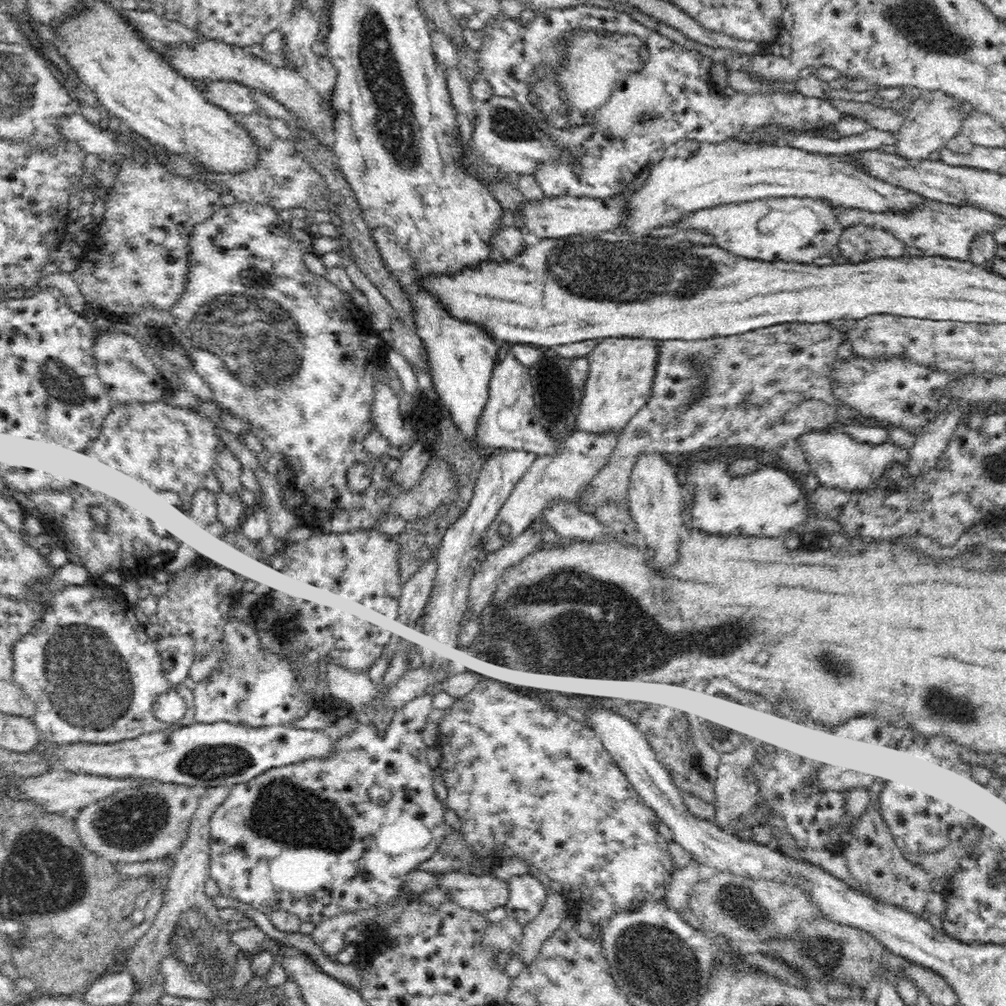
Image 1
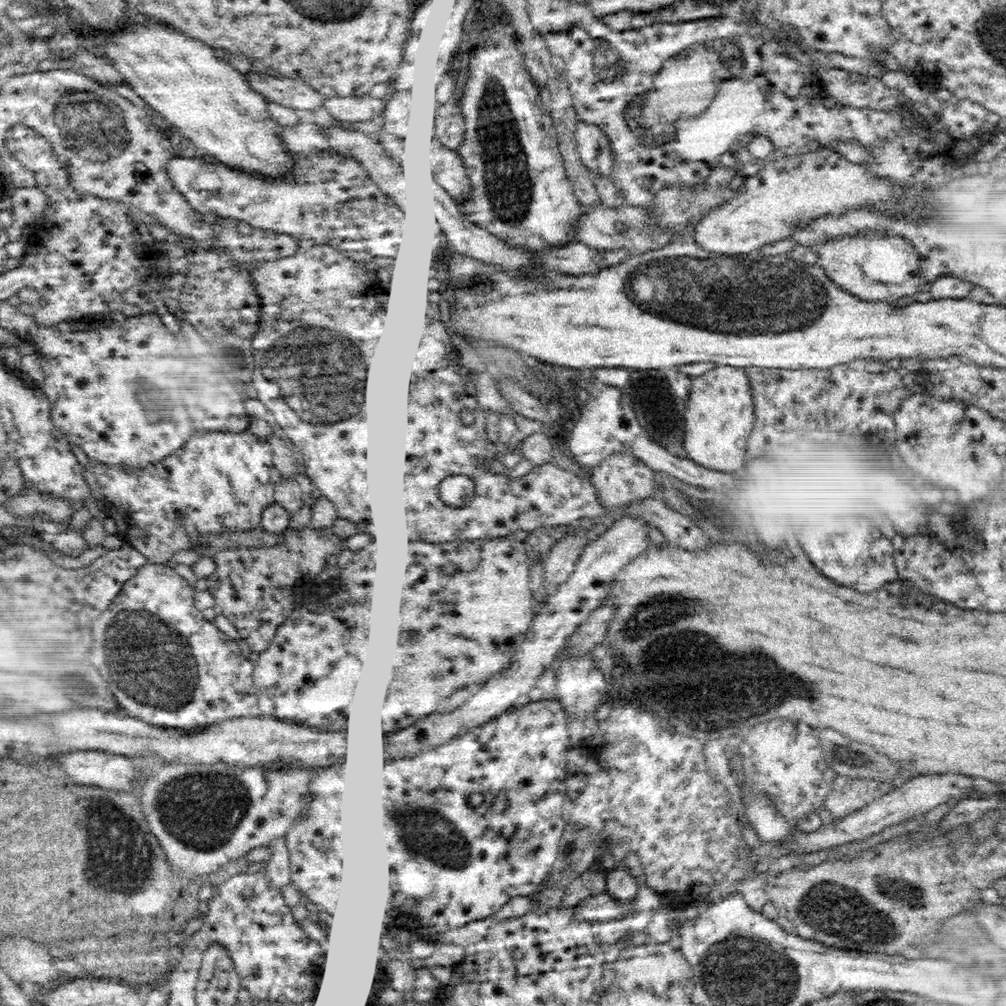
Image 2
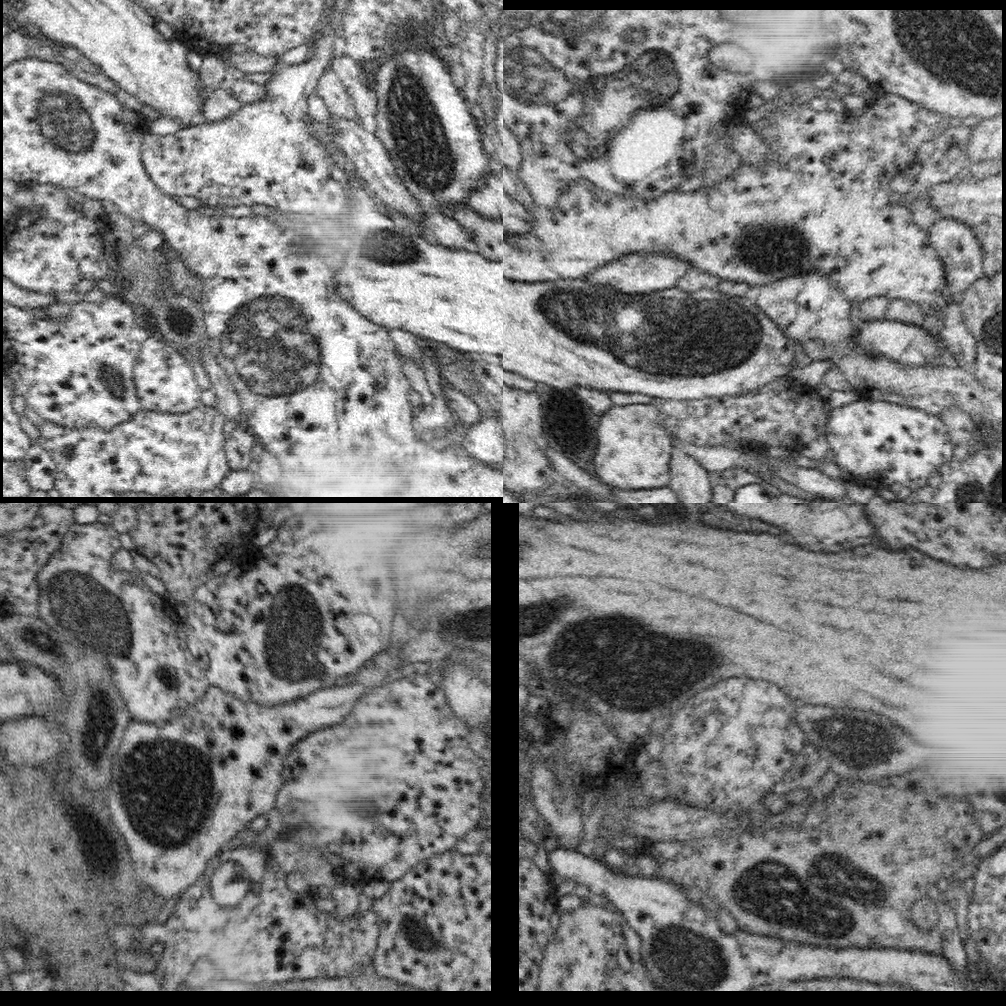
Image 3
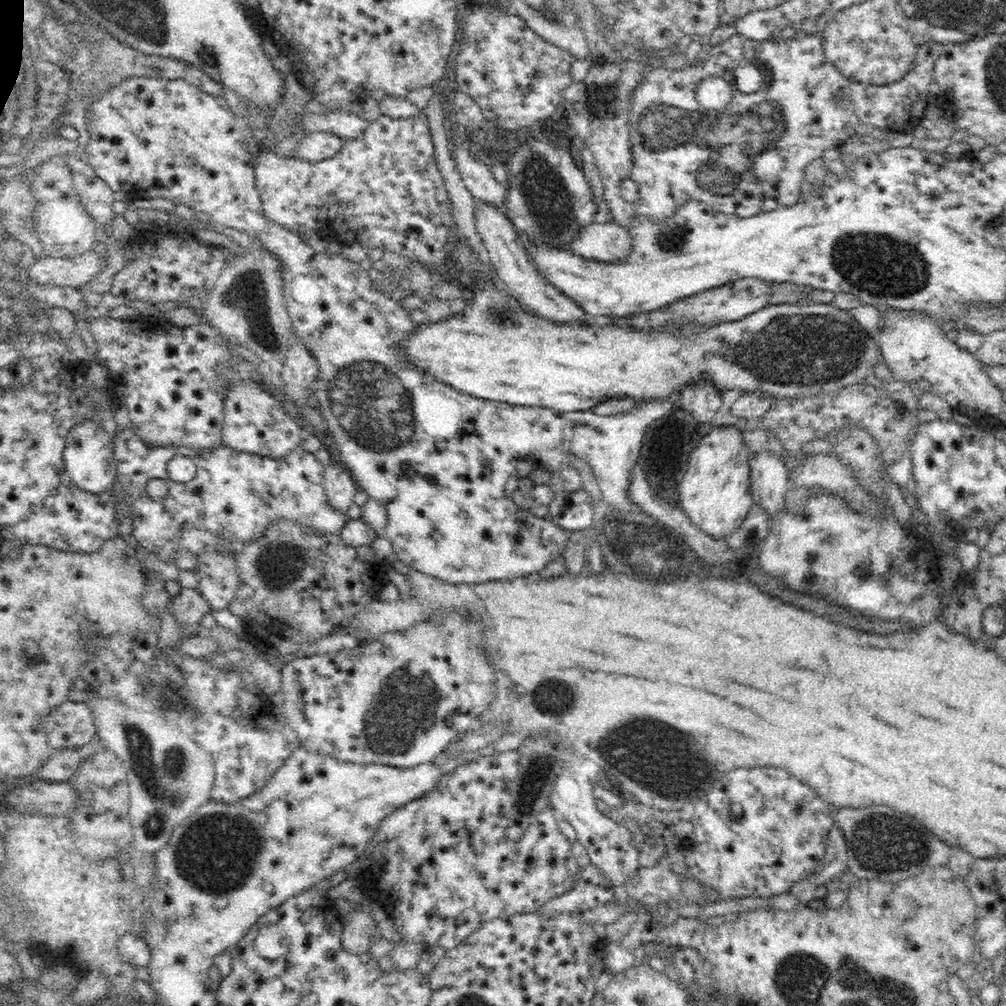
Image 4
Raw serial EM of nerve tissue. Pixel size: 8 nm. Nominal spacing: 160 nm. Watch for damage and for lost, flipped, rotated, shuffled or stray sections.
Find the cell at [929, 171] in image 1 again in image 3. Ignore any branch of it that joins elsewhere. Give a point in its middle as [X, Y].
[961, 257]

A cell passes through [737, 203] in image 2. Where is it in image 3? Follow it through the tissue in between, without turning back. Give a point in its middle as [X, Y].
[639, 274]

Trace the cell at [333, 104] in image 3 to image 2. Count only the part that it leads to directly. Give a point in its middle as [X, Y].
[401, 109]

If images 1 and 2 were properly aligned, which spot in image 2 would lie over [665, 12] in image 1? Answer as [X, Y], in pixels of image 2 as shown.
[757, 23]

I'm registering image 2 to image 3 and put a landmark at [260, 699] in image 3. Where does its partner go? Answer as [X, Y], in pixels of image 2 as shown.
[319, 730]

